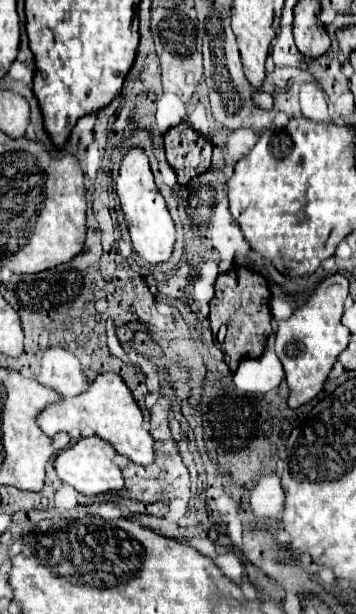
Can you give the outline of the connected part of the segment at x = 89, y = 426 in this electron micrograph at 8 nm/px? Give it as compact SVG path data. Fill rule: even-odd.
M104 372L94 378L86 392L74 398L60 398L42 410L38 416L38 426L44 434L54 436L56 432L79 431L81 437L100 436L114 446L114 450L136 464L150 464L154 460L154 440L142 426L144 418L138 404L132 398L132 392L120 378L120 374Z

